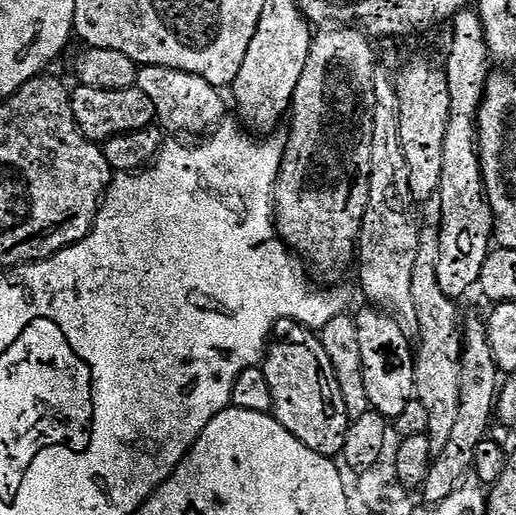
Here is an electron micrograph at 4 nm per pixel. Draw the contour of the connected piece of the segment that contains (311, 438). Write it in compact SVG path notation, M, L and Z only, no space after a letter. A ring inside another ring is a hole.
M290 328L277 342L269 343L266 357L260 368L268 376L268 388L272 388L273 417L278 419L296 440L303 442L312 452L327 456L341 455L346 429L352 419L344 408L344 396L340 396L340 384L336 384L336 372L332 372L332 360L324 352L321 337L309 328Z

